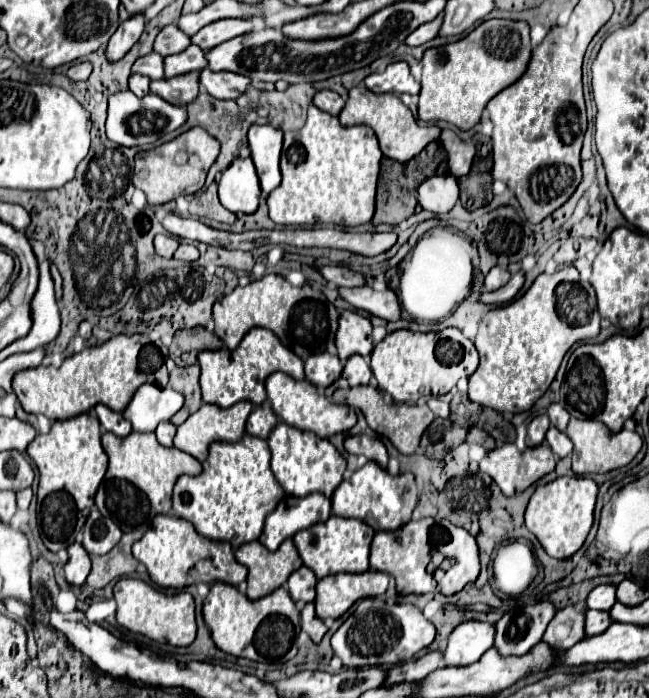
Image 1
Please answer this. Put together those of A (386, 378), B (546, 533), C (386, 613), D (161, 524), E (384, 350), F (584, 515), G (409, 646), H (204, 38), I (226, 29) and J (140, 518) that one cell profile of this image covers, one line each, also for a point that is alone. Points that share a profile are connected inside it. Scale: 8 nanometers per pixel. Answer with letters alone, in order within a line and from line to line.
A E
B F
C G
D
H I
J

